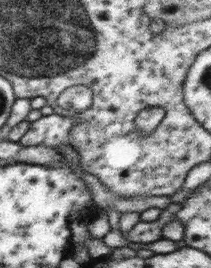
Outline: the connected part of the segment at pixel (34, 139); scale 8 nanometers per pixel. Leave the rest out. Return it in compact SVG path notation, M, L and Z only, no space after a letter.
M51 114L42 116L35 122L29 123L27 132L18 140L22 146L48 146L57 149L59 146L70 144L69 132L77 126L77 119L73 117Z

